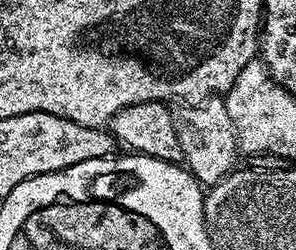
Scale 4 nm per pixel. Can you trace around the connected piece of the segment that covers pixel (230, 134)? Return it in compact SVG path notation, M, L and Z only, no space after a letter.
M212 97L202 105L192 106L188 111L191 112L175 124L179 153L187 170L204 188L210 189L236 170L235 155L240 154L239 142L222 98Z

